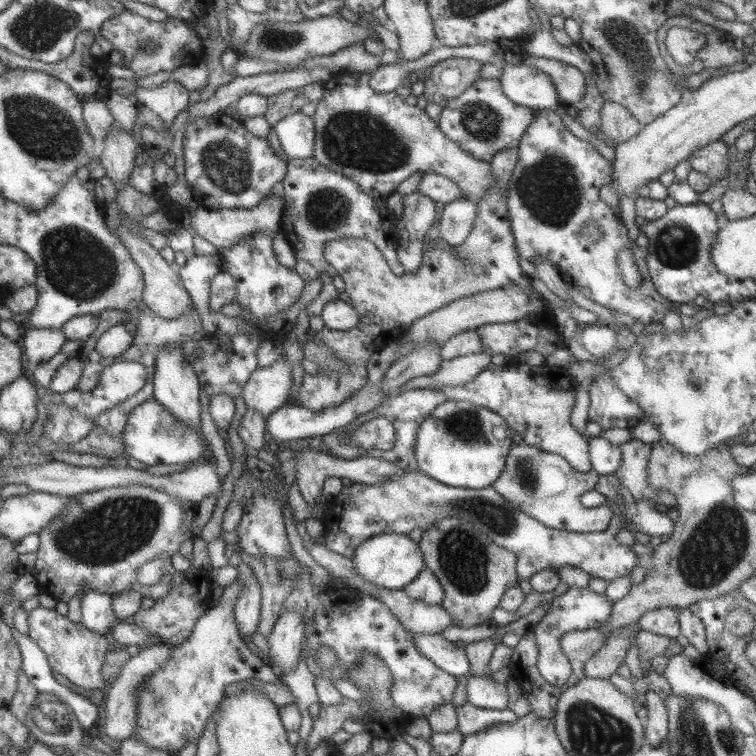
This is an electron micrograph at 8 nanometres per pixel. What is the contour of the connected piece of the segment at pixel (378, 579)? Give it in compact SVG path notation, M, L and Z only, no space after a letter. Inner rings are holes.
M380 534L374 535L360 543L352 558L356 566L356 574L378 586L388 590L402 590L410 584L427 566L420 546L408 534Z

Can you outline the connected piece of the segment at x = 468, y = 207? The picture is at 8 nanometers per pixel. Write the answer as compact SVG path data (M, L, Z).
M460 197L446 205L442 222L440 222L440 237L446 245L458 247L469 238L474 227L478 206L476 202Z

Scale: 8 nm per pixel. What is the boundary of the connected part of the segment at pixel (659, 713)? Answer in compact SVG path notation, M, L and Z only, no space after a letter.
M647 689L646 701L649 716L645 729L645 739L650 746L658 748L665 742L669 731L666 704L656 692Z

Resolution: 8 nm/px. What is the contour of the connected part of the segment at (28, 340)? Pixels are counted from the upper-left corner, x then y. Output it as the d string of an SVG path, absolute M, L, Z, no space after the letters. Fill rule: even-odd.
M29 329L24 336L25 364L38 366L62 350L67 341L62 331Z

